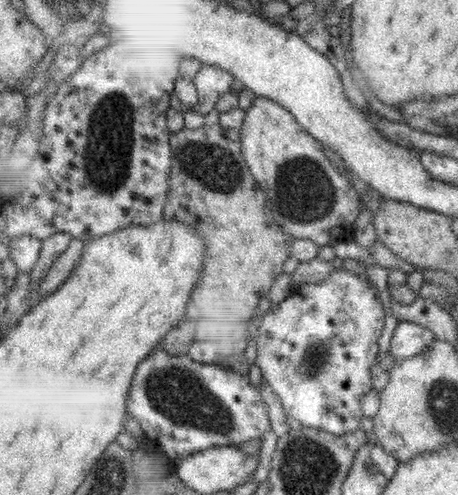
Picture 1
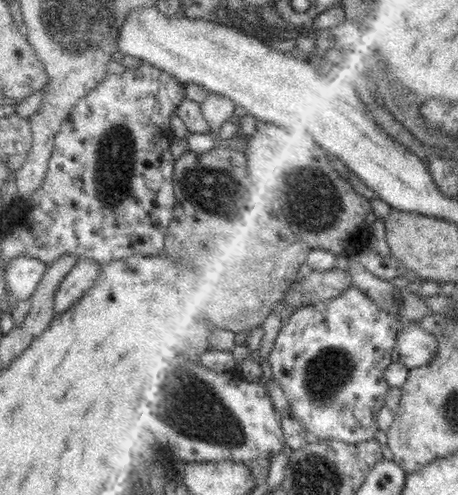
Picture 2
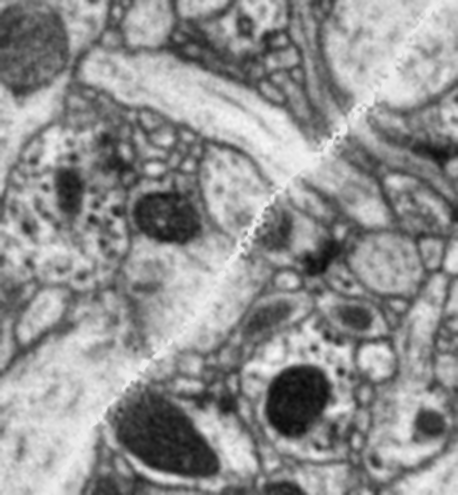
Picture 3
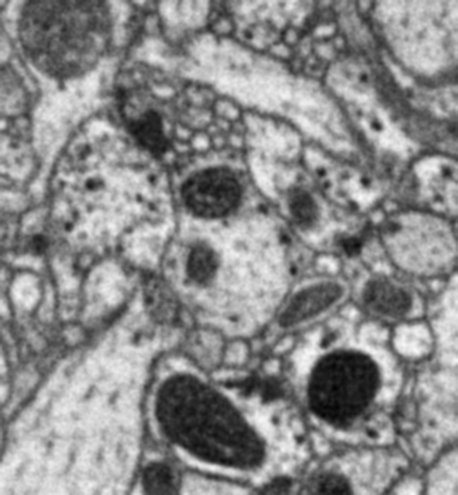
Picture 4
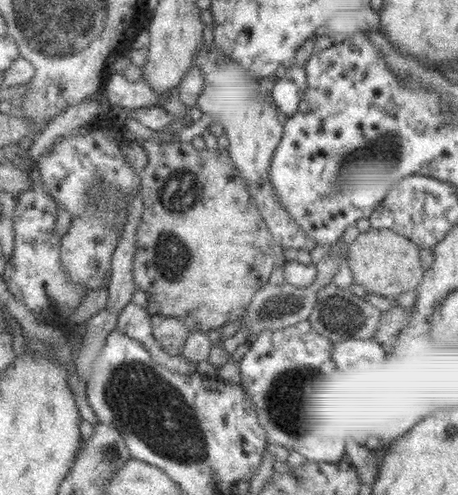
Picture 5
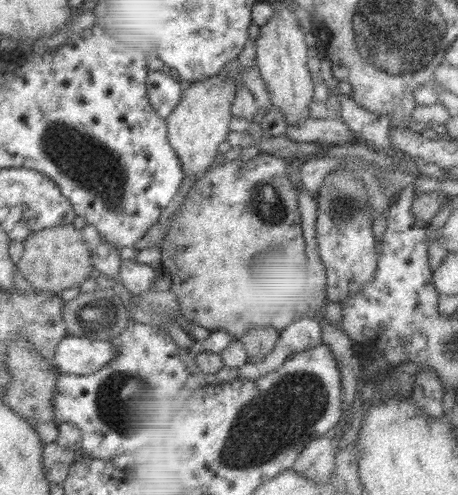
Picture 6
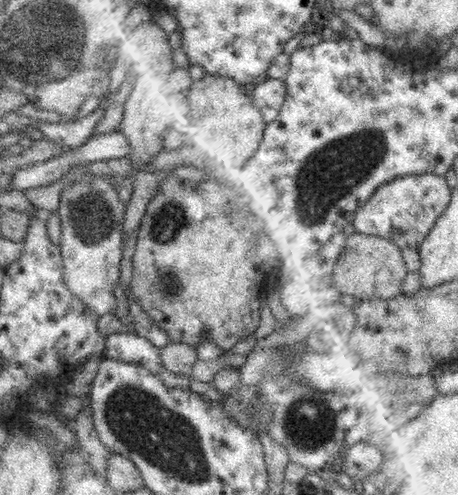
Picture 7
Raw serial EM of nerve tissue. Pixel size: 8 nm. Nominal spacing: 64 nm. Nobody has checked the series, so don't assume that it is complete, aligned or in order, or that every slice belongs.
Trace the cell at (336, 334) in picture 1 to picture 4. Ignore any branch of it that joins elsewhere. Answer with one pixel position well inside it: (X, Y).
(349, 378)

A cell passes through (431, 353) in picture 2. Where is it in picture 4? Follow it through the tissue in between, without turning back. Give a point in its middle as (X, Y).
(413, 341)

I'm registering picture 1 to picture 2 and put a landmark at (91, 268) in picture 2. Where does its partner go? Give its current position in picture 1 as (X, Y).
(86, 243)

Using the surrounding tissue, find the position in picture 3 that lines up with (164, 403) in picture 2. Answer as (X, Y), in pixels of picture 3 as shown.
(137, 434)

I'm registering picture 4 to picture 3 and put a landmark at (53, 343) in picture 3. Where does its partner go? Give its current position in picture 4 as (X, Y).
(106, 323)

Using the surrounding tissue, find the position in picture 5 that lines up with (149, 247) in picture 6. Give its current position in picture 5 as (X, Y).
(292, 246)

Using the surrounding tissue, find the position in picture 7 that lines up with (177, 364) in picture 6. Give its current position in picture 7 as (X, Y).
(256, 381)

